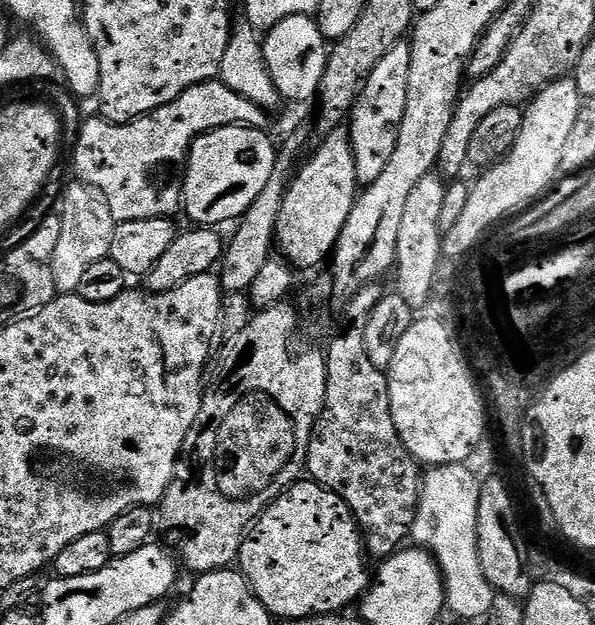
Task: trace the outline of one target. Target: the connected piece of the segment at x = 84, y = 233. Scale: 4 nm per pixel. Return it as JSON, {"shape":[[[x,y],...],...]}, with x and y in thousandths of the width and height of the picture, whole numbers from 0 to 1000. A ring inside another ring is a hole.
{"shape":[[[126,293],[108,309],[108,336],[97,341],[104,357],[104,376],[97,376],[97,395],[87,403],[87,438],[96,470],[128,469],[138,438],[185,406],[185,389],[192,389],[192,370],[198,355],[188,347],[178,318],[153,296]]]}

